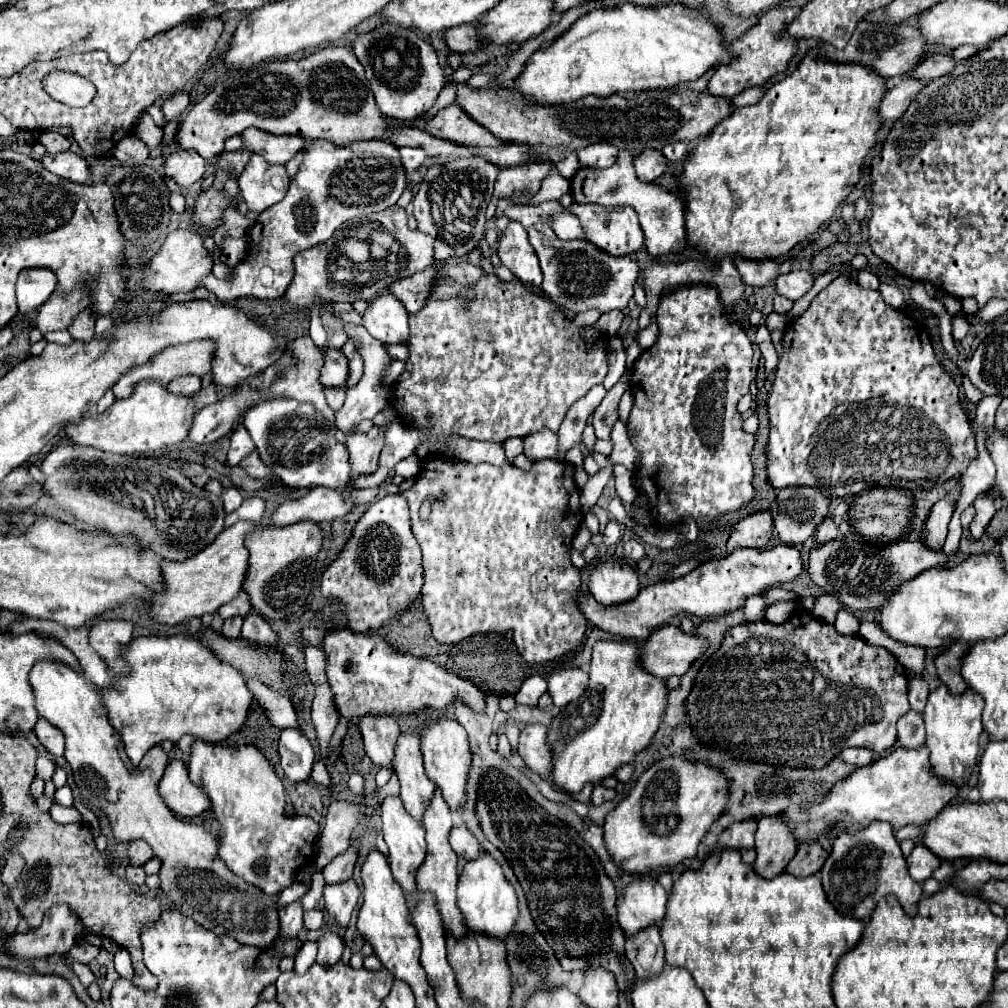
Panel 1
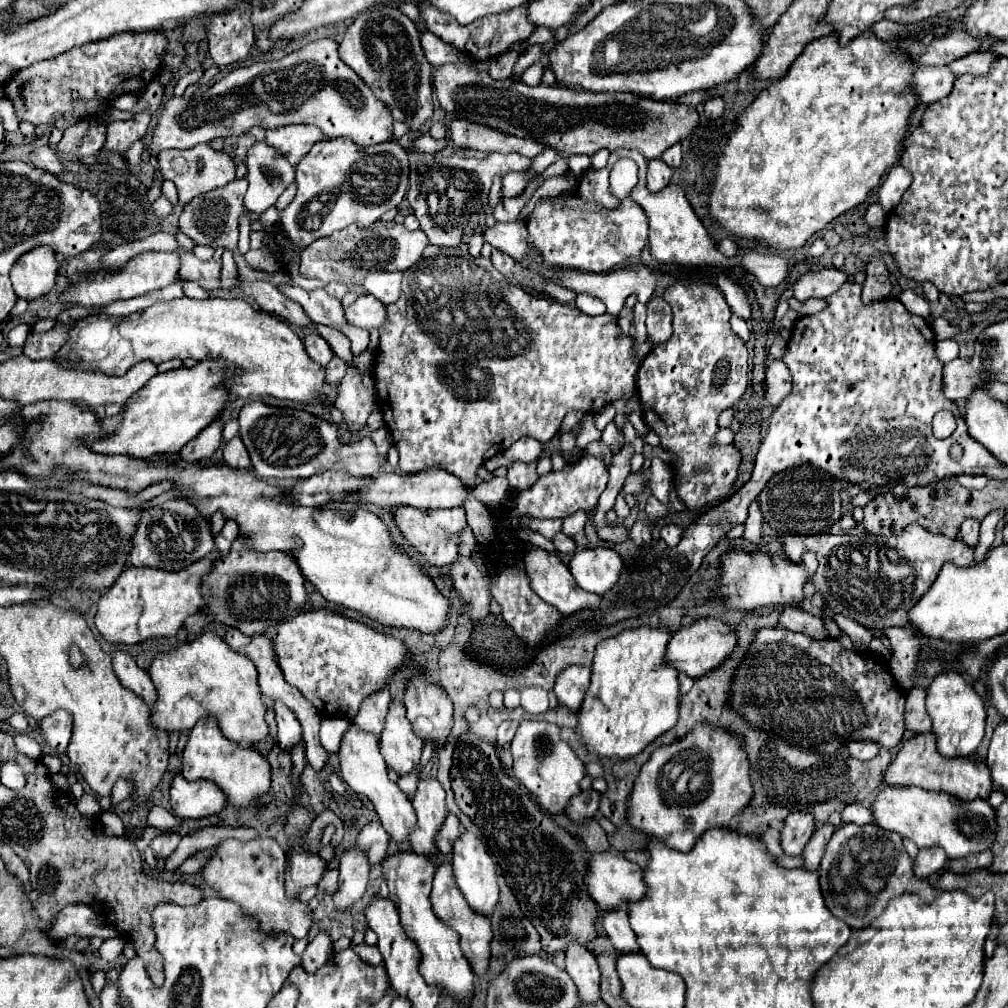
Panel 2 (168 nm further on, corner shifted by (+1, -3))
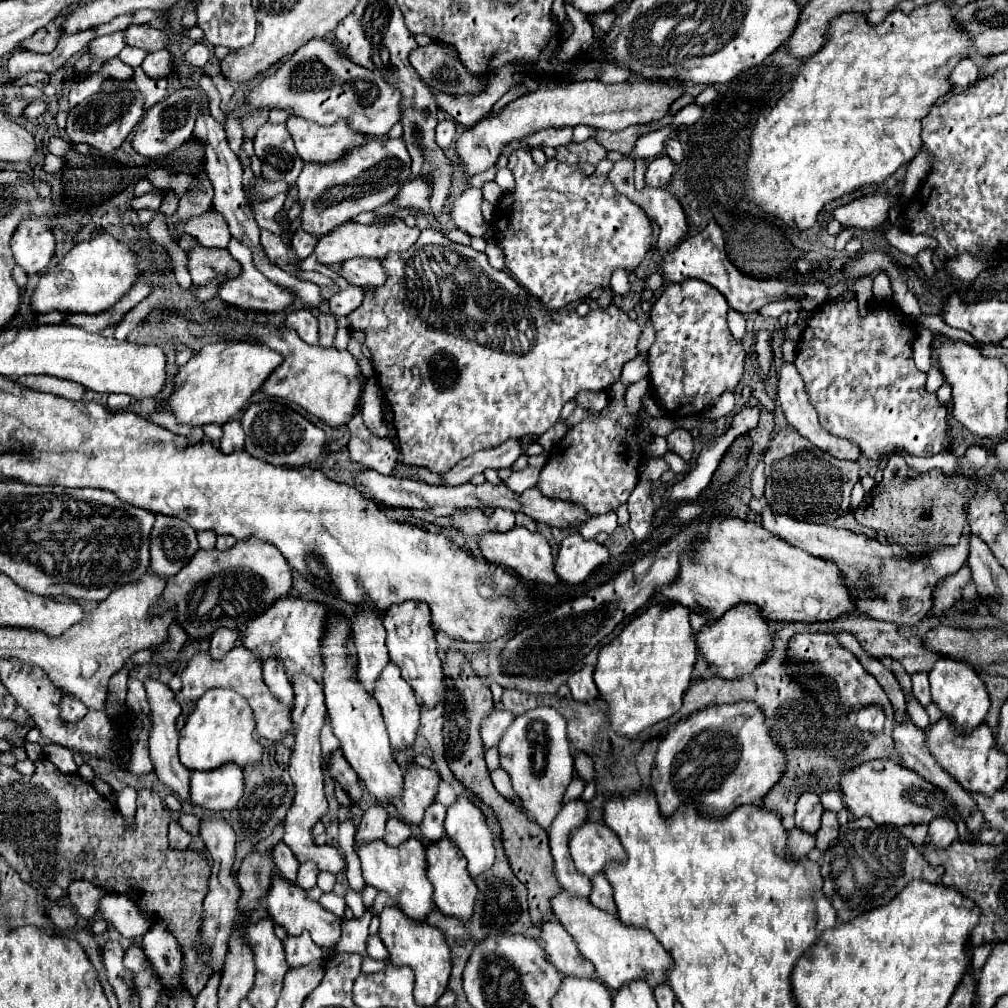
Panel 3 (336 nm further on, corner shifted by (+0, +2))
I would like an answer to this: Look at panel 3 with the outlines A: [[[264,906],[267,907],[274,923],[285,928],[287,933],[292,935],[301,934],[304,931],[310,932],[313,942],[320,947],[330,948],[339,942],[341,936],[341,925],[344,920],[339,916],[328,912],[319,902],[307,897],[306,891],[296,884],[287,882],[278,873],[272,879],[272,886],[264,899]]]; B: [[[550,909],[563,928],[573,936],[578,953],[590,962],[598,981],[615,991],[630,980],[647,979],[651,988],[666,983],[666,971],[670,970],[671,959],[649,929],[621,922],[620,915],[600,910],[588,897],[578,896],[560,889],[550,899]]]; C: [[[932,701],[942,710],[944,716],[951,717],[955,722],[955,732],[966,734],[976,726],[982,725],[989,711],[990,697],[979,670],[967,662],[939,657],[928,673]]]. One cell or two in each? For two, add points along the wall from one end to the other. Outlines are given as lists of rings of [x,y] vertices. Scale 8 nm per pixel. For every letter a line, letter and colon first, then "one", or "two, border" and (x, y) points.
A: one
B: one
C: one

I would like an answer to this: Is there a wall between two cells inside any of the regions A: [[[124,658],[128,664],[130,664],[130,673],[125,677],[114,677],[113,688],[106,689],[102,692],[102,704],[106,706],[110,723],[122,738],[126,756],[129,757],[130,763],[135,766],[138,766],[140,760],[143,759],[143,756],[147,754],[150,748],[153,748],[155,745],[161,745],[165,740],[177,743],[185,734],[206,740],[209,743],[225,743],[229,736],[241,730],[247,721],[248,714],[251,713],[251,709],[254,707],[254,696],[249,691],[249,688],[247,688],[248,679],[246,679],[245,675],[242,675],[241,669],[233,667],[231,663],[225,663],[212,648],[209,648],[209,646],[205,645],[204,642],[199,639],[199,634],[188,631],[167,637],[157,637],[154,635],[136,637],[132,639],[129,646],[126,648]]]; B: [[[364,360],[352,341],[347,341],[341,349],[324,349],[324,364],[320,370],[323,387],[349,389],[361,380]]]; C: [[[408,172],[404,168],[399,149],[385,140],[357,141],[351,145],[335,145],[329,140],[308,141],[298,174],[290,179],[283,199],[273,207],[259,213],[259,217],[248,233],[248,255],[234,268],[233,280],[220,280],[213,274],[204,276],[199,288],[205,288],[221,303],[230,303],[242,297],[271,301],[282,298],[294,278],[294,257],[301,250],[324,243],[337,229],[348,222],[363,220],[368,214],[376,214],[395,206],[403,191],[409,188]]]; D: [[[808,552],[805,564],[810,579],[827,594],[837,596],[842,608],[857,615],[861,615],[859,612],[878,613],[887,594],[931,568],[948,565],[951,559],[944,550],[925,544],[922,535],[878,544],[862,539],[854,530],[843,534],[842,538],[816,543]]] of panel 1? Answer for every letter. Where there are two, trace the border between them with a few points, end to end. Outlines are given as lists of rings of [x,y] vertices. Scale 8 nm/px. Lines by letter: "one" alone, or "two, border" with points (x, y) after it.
A: one
B: two, border (341, 349), (340, 351), (347, 361), (346, 386)
C: one
D: one

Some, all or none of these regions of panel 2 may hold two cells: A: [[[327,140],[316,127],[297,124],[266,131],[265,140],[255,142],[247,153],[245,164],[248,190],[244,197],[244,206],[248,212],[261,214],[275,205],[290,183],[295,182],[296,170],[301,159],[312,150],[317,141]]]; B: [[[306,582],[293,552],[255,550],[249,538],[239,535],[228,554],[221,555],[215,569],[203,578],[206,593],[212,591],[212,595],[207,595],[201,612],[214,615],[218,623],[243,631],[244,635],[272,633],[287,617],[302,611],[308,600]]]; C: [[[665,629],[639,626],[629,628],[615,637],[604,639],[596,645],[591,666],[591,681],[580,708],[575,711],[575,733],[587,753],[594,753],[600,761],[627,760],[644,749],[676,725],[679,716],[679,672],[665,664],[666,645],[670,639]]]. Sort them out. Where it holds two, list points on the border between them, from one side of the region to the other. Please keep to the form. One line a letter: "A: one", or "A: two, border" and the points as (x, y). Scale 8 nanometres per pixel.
A: two, border (265, 140), (266, 143), (275, 148), (294, 166)
B: one
C: one

